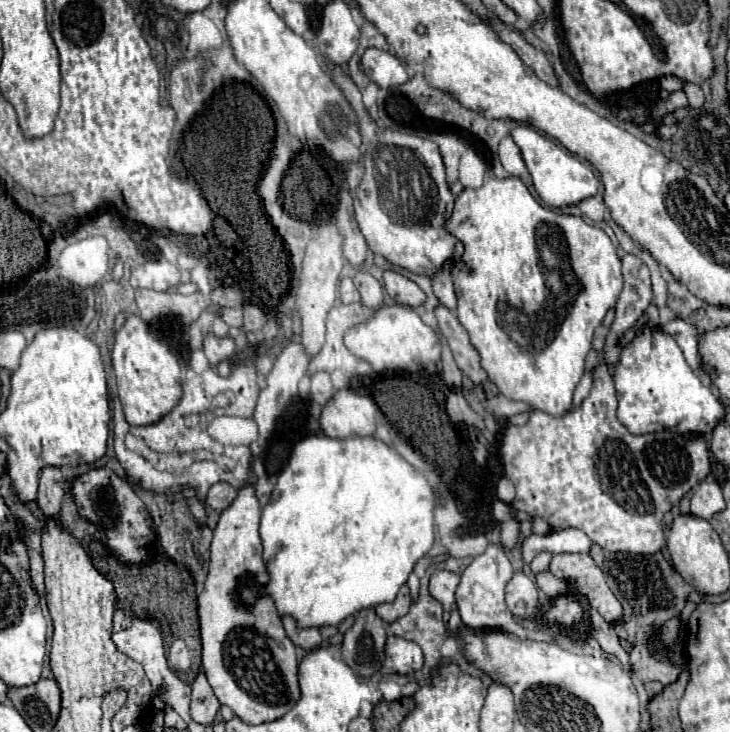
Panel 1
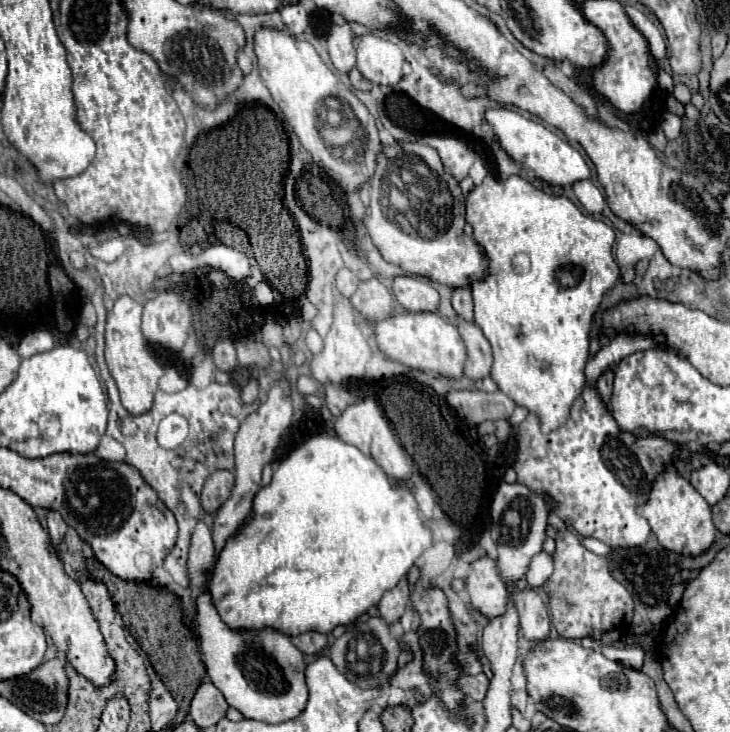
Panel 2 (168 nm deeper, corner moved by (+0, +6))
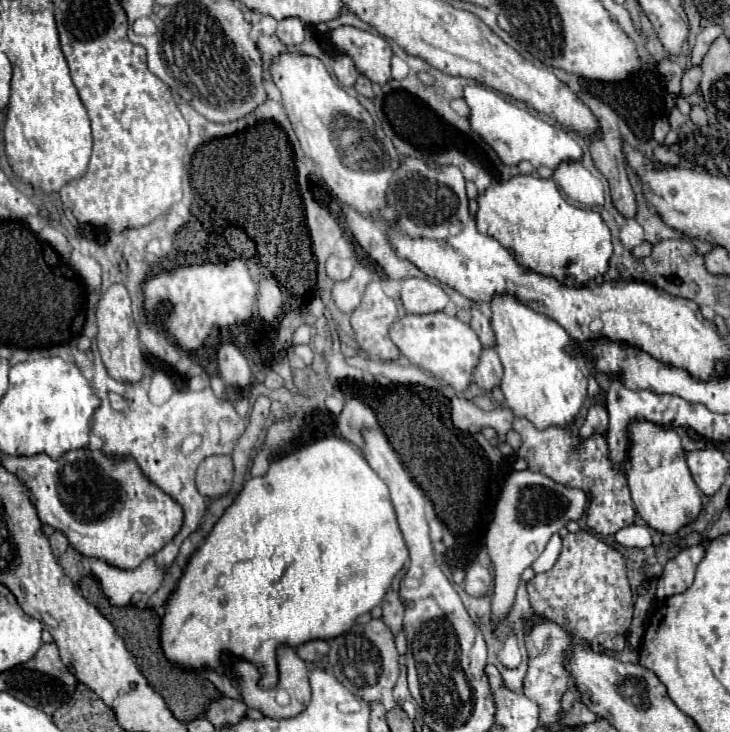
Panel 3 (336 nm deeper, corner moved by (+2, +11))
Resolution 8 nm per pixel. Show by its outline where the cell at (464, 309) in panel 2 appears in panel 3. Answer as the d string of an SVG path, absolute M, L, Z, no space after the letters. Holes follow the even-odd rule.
M474 305L470 309L470 323L468 325L476 331L476 335L480 337L480 343L484 347L492 347L494 345L494 335L492 335L492 329L490 329L490 319L484 317L484 313L482 313L482 309L478 305Z

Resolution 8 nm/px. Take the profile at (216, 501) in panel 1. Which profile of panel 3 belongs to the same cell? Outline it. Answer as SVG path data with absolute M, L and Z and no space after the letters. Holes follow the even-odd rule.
M212 455L200 463L196 487L204 497L222 497L232 487L232 475L232 459L228 455Z

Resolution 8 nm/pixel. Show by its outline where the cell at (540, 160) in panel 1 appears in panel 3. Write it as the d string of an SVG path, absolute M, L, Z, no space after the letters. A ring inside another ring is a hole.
M468 85L464 89L464 99L472 111L472 129L498 153L502 163L518 165L520 161L530 161L534 167L548 167L554 171L560 163L582 159L580 145L564 129L546 123L512 101L506 101L504 97L496 95L496 91L490 91L484 85Z

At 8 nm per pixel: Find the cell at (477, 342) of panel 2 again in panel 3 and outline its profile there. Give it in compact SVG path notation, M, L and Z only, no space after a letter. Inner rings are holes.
M492 347L482 349L480 361L474 369L476 385L484 391L490 391L494 385L500 385L500 379L502 379L502 365L500 365L496 351Z

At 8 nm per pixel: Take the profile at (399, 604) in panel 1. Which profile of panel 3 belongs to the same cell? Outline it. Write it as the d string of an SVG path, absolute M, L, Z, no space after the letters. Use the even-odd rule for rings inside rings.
M390 589L386 595L384 595L384 601L382 601L382 619L384 623L390 627L390 631L396 635L400 629L402 629L402 619L404 619L404 605L400 601L400 595L398 591Z

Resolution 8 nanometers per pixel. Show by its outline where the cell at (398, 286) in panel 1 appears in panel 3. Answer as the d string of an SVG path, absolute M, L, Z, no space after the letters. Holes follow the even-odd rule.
M406 277L400 281L400 285L402 285L400 297L408 313L420 313L420 315L434 313L442 311L448 303L448 295L434 281L420 277Z

